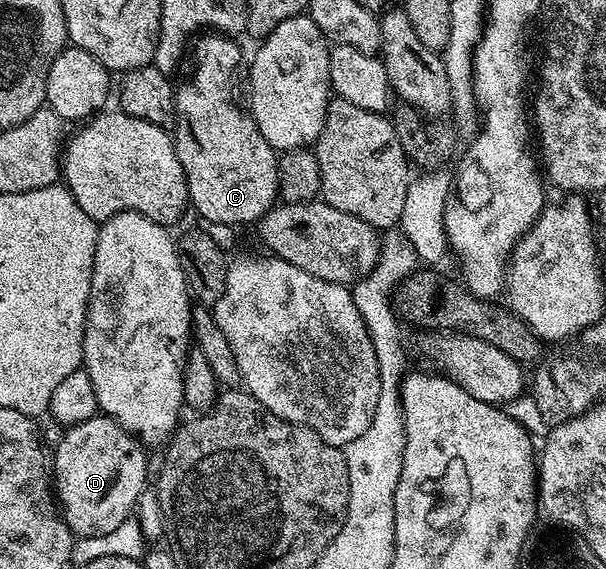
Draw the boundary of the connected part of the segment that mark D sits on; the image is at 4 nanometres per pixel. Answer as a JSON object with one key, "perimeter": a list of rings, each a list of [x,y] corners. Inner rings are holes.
{"perimeter":[[[96,416],[62,431],[63,439],[53,446],[53,485],[63,518],[72,535],[80,538],[105,536],[132,517],[147,482],[147,454],[135,435],[106,416]]]}

